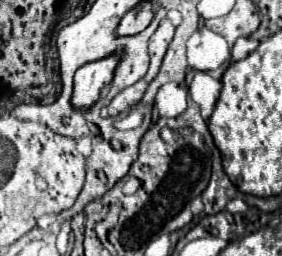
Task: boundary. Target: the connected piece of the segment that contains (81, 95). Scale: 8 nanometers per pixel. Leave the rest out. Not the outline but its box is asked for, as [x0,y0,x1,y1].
[72,58,118,112]

